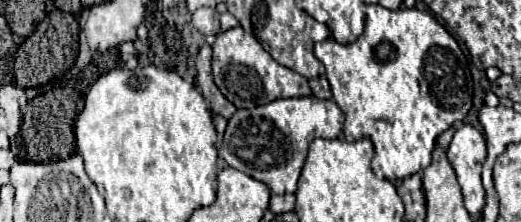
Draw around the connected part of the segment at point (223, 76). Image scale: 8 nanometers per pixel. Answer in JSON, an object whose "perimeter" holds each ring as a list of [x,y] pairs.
{"perimeter":[[[242,26],[230,28],[220,32],[214,42],[214,56],[212,56],[212,74],[214,82],[220,92],[236,106],[236,108],[252,108],[258,104],[266,104],[278,98],[292,98],[292,96],[310,96],[308,80],[296,74],[290,68],[280,66],[254,38],[248,36]]]}

